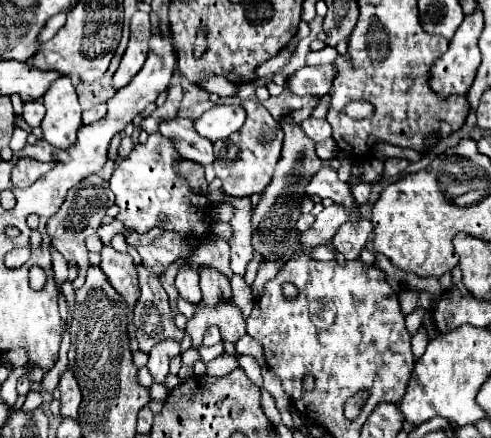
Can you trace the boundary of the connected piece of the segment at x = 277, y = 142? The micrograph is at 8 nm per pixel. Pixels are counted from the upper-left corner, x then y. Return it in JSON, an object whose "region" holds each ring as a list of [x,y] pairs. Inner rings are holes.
{"region":[[[246,101],[244,109],[248,117],[242,129],[230,135],[230,139],[220,139],[218,143],[214,143],[216,159],[212,167],[216,171],[216,177],[222,179],[222,189],[234,197],[244,197],[244,195],[250,197],[254,193],[264,191],[264,187],[270,183],[274,175],[274,167],[280,159],[282,141],[284,141],[282,127],[258,101]]]}

